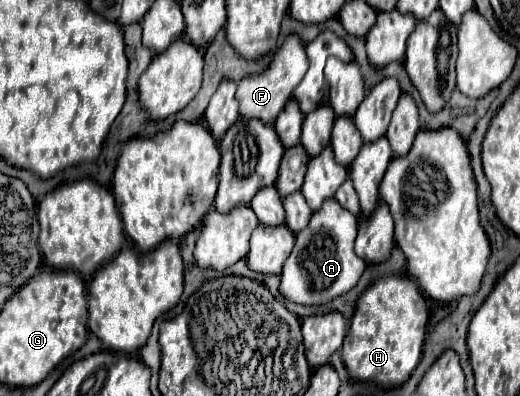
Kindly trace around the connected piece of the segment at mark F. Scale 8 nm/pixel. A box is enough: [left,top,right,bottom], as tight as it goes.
[236,36,308,122]

